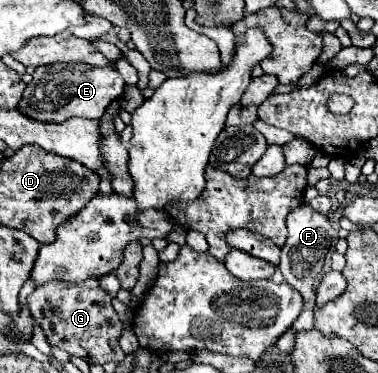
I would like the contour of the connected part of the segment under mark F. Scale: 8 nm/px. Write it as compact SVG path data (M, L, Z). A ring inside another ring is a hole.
M308 203L298 205L292 209L286 217L286 227L288 227L288 239L286 245L282 247L282 259L280 259L280 271L286 277L286 283L290 283L294 289L300 291L304 297L304 309L298 316L292 327L276 341L276 349L280 353L290 353L295 345L295 335L300 331L311 330L314 328L314 308L316 293L314 287L320 281L320 271L324 265L324 257L328 253L328 247L332 245L330 237L330 221L326 215L314 211Z

